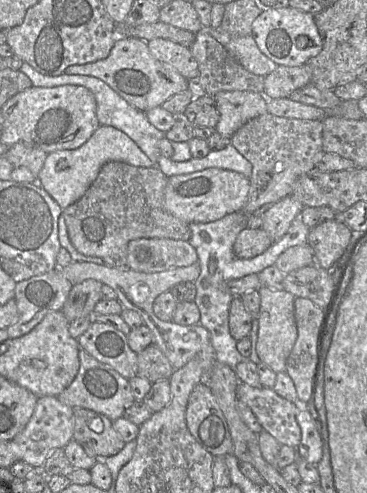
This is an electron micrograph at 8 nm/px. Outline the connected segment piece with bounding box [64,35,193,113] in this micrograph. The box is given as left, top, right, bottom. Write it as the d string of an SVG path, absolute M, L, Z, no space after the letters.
M120 35L116 39L106 58L88 64L69 66L64 73L99 78L130 105L145 113L152 108L161 106L175 94L193 87L192 82L179 72L156 59L150 52L146 41L127 35Z

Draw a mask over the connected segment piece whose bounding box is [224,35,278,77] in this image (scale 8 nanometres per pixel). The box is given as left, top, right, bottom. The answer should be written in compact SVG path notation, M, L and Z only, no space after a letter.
M252 35L231 36L224 47L246 70L258 76L265 77L278 67L259 50Z

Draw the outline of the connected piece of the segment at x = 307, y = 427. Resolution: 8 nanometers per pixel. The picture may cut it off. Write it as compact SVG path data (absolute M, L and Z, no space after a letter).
M300 406L297 422L301 428L301 442L296 448L298 459L317 465L323 455L323 442L307 408Z

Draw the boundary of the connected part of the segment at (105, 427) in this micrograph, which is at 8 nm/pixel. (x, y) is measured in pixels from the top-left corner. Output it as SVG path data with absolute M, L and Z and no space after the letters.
M74 408L73 439L97 461L116 455L125 446L114 429L113 421L104 414L86 408Z

